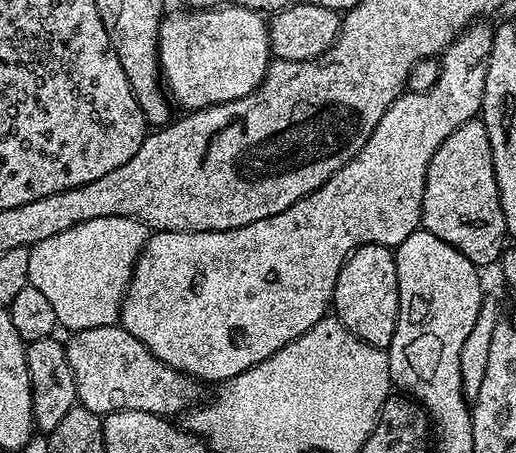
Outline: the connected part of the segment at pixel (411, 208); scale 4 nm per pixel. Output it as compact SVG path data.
M474 22L463 29L439 57L435 86L431 86L431 90L426 92L408 90L402 92L395 102L391 102L387 114L383 114L383 118L379 118L379 126L375 126L375 130L371 134L371 138L367 138L363 150L359 150L359 154L355 154L355 158L351 158L351 162L343 165L330 180L323 182L323 186L319 186L319 190L315 190L307 198L295 202L295 206L283 210L283 214L275 214L271 218L251 222L251 226L239 226L235 230L226 232L153 232L146 240L133 267L133 277L121 303L119 317L121 327L126 328L131 334L135 334L135 338L139 338L139 342L143 342L143 346L147 346L147 350L151 350L151 354L155 354L155 358L159 358L159 362L193 377L198 382L206 382L205 380L220 382L235 378L246 372L251 366L271 358L280 348L287 346L295 338L307 334L307 330L311 330L311 326L315 326L315 322L326 319L333 302L335 282L339 278L342 266L345 265L345 259L356 248L364 244L378 244L396 249L397 245L402 244L412 232L418 231L422 227L421 207L423 206L427 166L431 162L435 150L439 150L439 146L443 146L445 139L455 130L459 130L459 126L463 126L463 122L478 119L483 102L483 81L487 78L487 58L491 54L492 41L493 28L485 25L485 22Z

